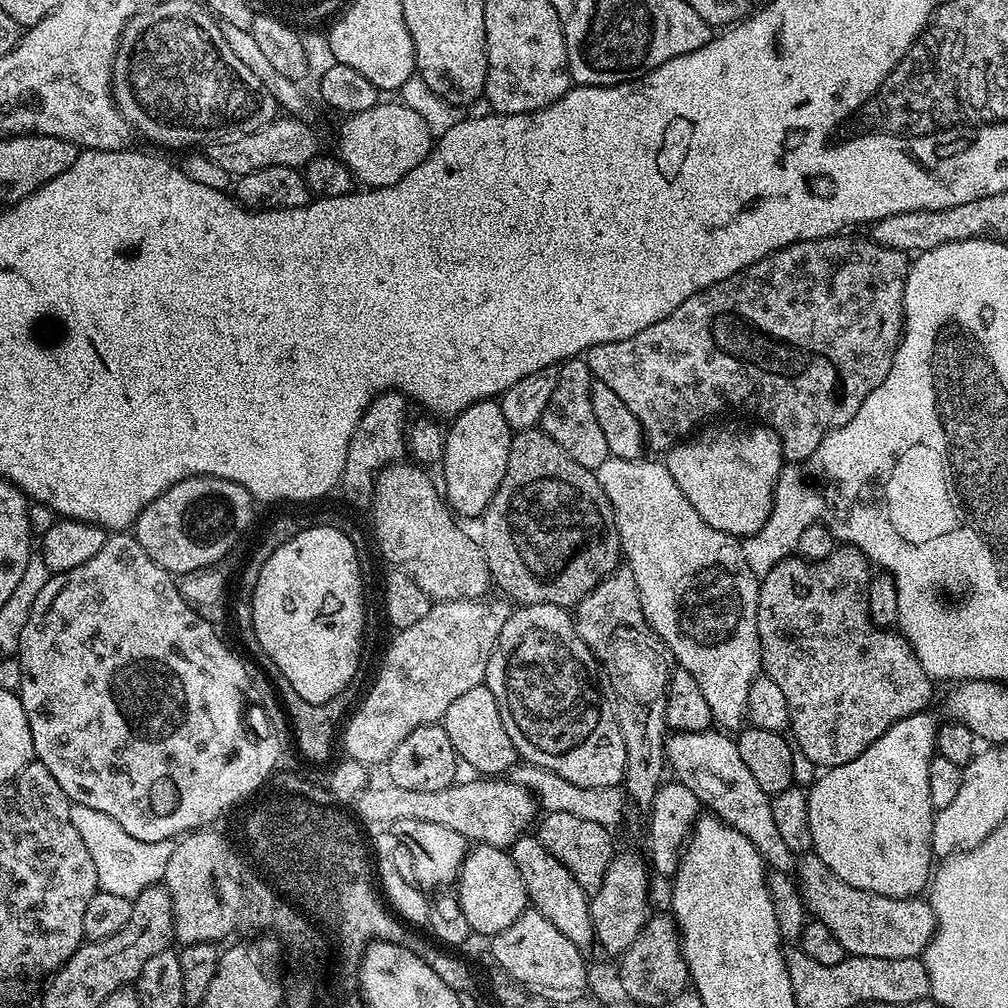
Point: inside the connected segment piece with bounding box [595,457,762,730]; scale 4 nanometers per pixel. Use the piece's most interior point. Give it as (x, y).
(697, 593)

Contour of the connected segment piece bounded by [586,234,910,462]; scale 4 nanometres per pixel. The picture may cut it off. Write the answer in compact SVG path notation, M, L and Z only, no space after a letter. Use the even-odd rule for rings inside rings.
M837 234L828 237L827 240L800 240L796 244L770 253L766 258L730 274L730 278L714 282L714 286L706 290L695 292L693 296L686 298L686 302L682 302L682 306L678 306L678 310L674 310L674 314L666 314L666 318L654 322L654 326L646 326L646 330L638 330L638 334L625 340L616 340L613 344L595 344L586 353L588 369L592 371L595 379L610 386L611 390L622 398L630 413L634 414L634 418L641 424L649 449L667 450L673 444L683 441L691 433L688 431L695 424L702 423L707 416L712 416L715 412L724 412L727 408L737 408L740 412L749 412L750 415L757 416L760 419L757 421L763 422L780 437L785 461L808 460L810 454L818 450L824 435L846 426L846 422L850 422L850 418L858 414L862 402L866 402L868 395L883 382L886 374L890 374L890 366L896 357L900 338L904 335L904 287L908 277L909 257L893 248L884 248L870 238L847 240L846 237L847 235Z

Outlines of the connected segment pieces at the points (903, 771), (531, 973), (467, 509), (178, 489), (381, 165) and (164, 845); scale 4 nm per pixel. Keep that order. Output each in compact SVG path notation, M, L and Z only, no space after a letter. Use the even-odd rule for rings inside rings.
M927 711L902 718L892 731L882 734L851 764L843 764L824 776L808 795L808 809L812 819L812 847L822 862L850 886L896 899L919 897L930 884L934 872L932 854L932 822L934 809L930 802L929 768L936 752L938 720Z
M526 910L506 930L491 937L495 967L523 984L547 986L550 990L584 990L588 984L588 968L584 965L585 953L550 918L535 910Z
M495 399L479 400L477 404L460 413L449 424L452 425L446 428L444 455L442 457L442 465L444 464L444 484L442 480L443 499L446 501L447 507L457 517L483 517L489 502L494 498L494 494L502 482L502 474L506 474L506 462L510 458L510 442L512 441L514 431L507 424L499 403Z
M191 476L189 480L170 486L154 502L150 502L142 510L142 514L134 525L134 535L142 550L150 554L150 558L167 572L197 572L203 568L219 565L220 560L240 540L240 535L248 528L252 520L252 496L238 482L223 480L217 476Z
M379 102L372 109L349 115L344 122L336 136L338 159L352 173L353 181L364 188L381 188L398 182L426 158L434 143L422 117L401 102Z
M73 804L70 822L74 822L74 830L82 834L82 842L86 842L90 858L94 858L99 891L135 898L151 884L160 884L163 881L166 864L170 861L174 847L173 841L142 842L126 834L126 830L122 830L122 826L118 826L118 822L110 818L110 814L102 814L102 810L90 810L90 806L81 804Z

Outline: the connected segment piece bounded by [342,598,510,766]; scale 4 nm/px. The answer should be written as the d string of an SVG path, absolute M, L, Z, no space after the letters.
M488 599L433 603L426 618L394 634L370 692L345 723L342 748L344 744L349 759L365 766L387 763L407 734L418 730L418 726L443 721L454 698L485 683L490 654L510 611L503 599Z

